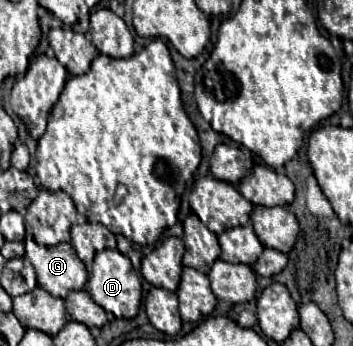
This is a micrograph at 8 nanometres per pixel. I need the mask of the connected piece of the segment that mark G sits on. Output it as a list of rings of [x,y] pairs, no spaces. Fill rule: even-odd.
[[[27,238],[25,258],[29,258],[35,268],[37,284],[51,296],[67,298],[71,290],[83,290],[87,284],[87,270],[73,246],[67,242],[57,246],[41,246],[33,238]]]

